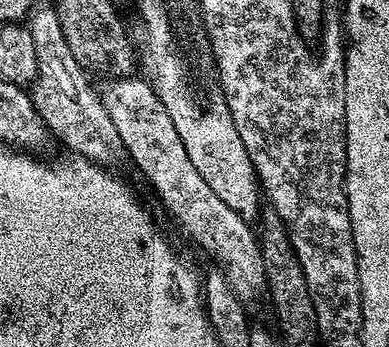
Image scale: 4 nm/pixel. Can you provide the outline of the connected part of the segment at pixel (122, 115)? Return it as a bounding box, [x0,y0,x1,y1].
[100,76,266,304]

